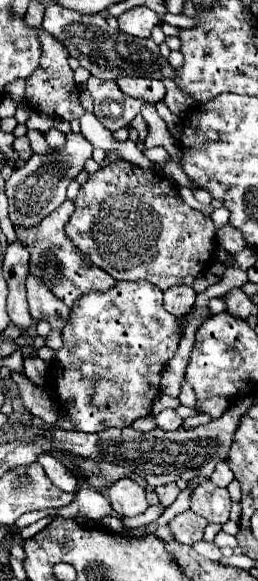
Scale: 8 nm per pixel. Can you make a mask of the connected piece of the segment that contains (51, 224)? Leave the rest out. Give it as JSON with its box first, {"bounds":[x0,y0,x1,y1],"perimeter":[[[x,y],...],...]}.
{"bounds":[19,200,115,308],"perimeter":[[[65,200],[63,206],[59,206],[55,212],[51,212],[47,218],[43,218],[43,222],[39,226],[35,226],[35,230],[19,230],[19,236],[27,242],[27,248],[31,250],[31,274],[43,278],[43,282],[47,282],[47,286],[51,286],[51,292],[63,300],[69,308],[87,292],[91,290],[109,290],[115,280],[99,270],[97,266],[93,266],[89,262],[89,258],[83,258],[83,254],[79,254],[79,250],[75,250],[75,246],[71,246],[69,238],[63,234],[63,226],[69,220],[69,212],[75,210],[75,204],[71,200]]]}

